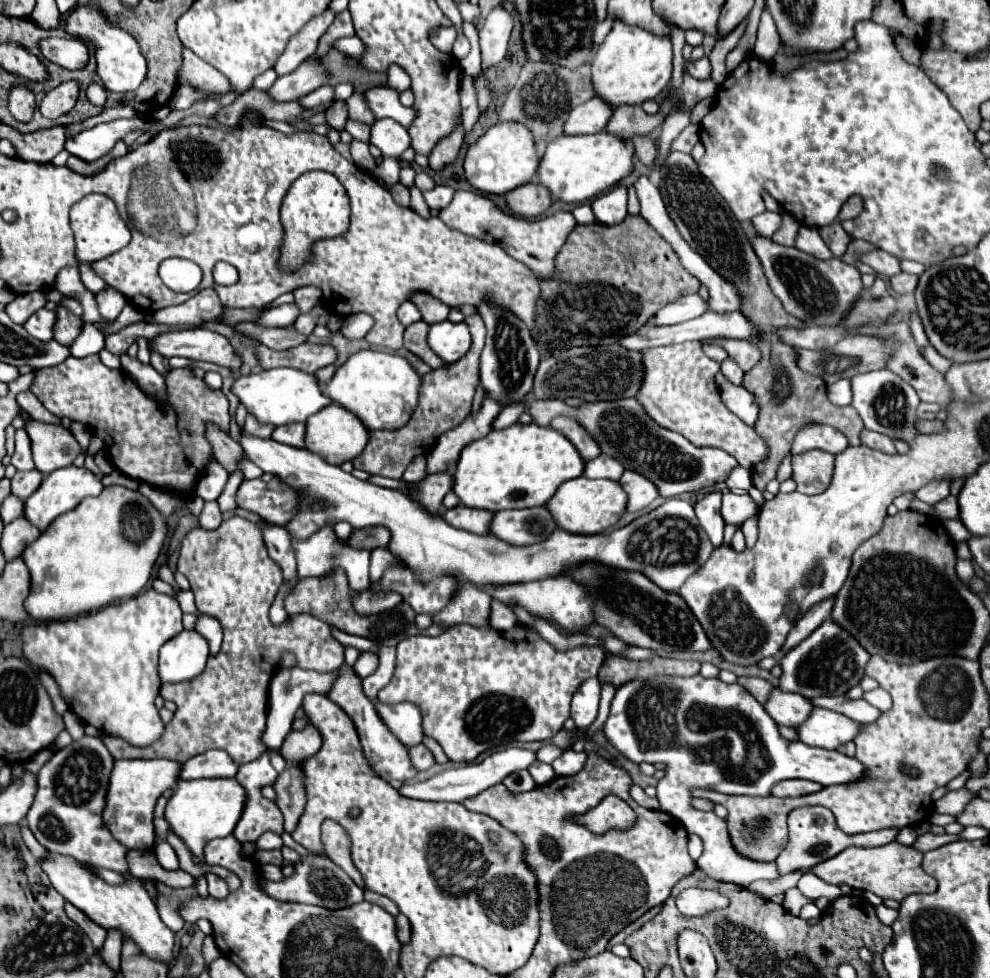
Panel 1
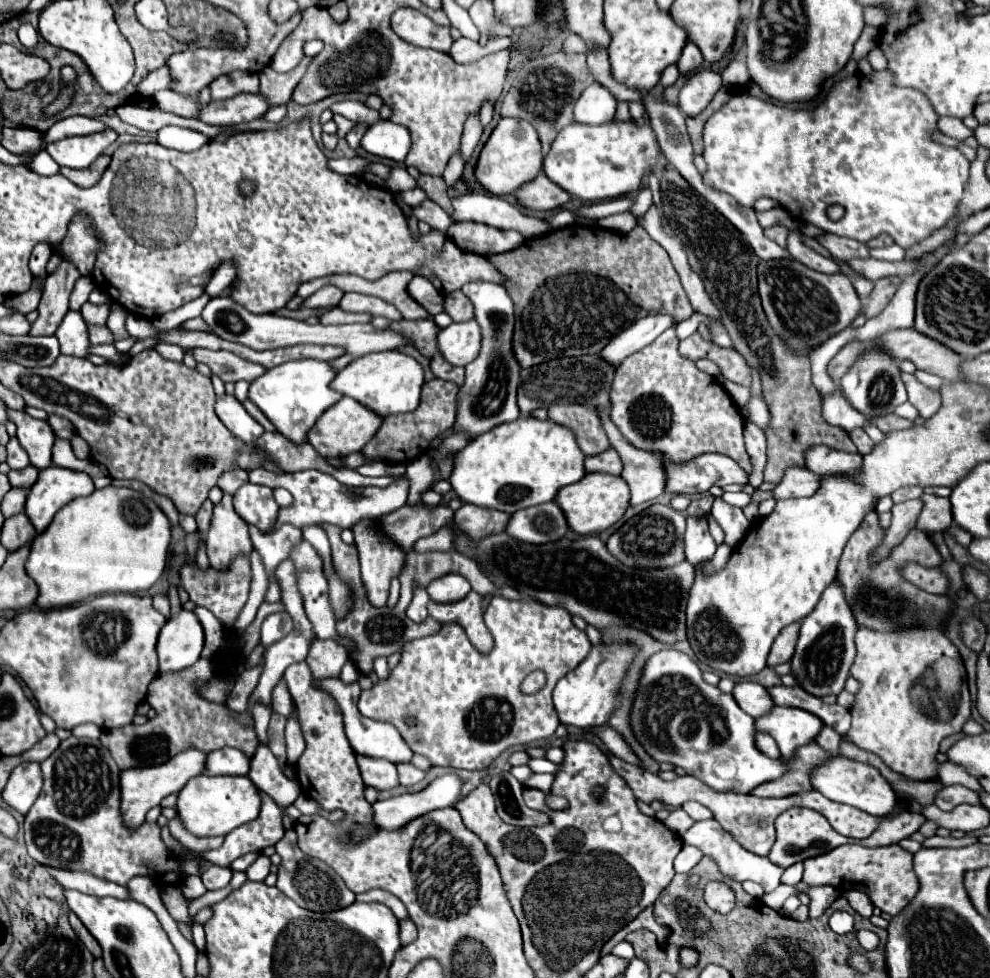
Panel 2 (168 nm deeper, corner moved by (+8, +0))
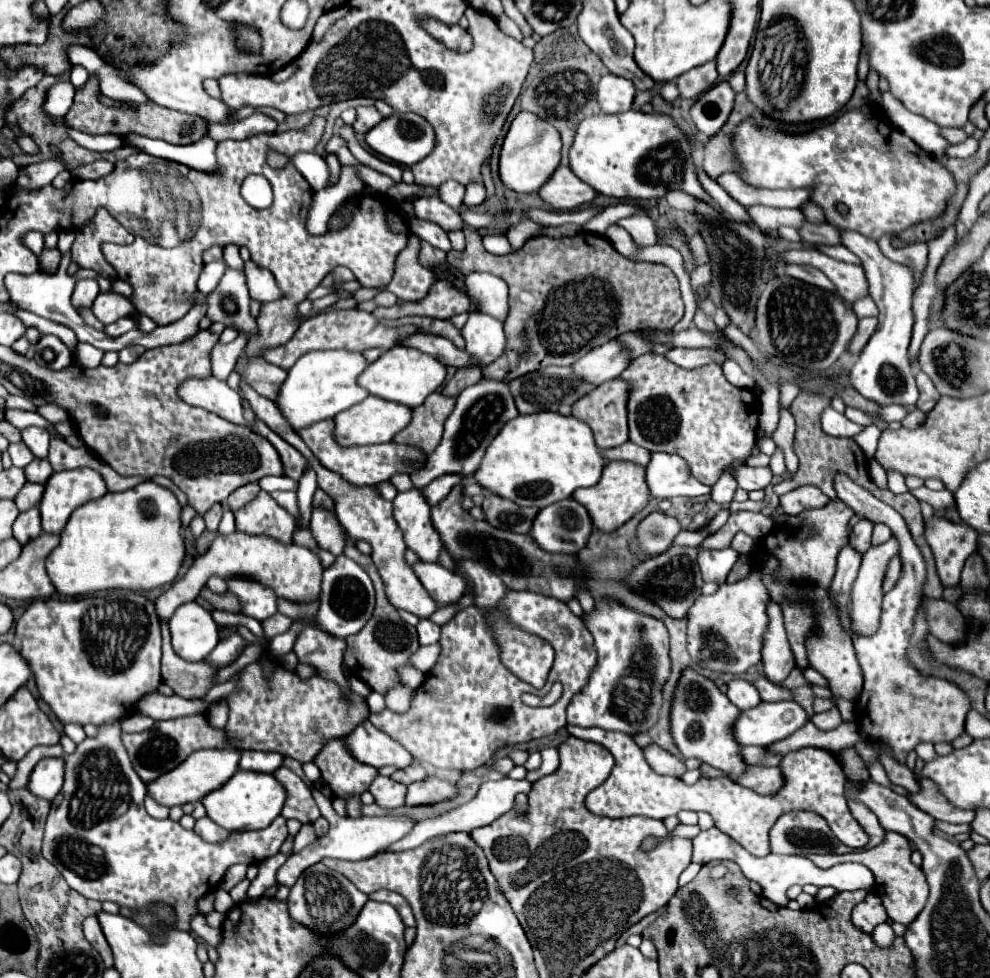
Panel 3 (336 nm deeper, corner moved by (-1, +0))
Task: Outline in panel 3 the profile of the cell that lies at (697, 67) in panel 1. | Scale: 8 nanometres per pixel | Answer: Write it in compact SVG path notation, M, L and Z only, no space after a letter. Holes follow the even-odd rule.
M727 81L717 83L709 91L705 91L691 107L691 121L695 123L697 131L705 137L715 135L727 121L731 109L733 109L735 91Z

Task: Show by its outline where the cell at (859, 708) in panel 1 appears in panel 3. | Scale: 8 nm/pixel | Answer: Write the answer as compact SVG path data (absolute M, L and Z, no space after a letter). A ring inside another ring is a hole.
M759 679L753 683L761 695L763 701L791 701L793 699L793 691L789 691L787 687L775 685L767 679Z

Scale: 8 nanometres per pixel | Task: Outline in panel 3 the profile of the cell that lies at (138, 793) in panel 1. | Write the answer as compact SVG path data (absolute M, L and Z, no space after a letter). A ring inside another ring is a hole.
M227 749L195 751L179 767L147 783L147 795L165 807L199 801L209 791L219 789L237 771L237 763L239 763L239 751L227 751Z

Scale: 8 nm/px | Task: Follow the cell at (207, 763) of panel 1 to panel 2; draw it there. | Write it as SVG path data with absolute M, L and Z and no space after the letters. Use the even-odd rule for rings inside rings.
M218 749L212 751L206 759L206 773L208 775L248 775L250 771L250 757L244 755L240 749Z

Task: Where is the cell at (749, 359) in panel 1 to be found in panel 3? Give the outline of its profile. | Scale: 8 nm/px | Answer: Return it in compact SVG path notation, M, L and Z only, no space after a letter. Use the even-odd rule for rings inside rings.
M671 349L667 359L685 369L695 369L707 363L723 363L727 357L717 349Z

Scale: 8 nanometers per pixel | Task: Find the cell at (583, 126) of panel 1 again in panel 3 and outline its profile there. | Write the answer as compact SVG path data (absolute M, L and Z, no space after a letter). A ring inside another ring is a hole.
M613 73L601 77L597 87L597 103L603 113L617 115L631 109L633 97L635 97L635 87L631 87L631 81L617 77Z

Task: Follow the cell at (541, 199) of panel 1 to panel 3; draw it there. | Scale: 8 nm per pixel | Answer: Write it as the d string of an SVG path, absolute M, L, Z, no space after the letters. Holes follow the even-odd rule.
M559 165L543 187L547 189L539 189L539 197L555 211L579 209L595 197L595 191L577 179L565 165Z

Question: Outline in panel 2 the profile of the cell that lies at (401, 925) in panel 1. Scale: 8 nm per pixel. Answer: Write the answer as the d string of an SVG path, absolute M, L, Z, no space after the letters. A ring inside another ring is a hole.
M400 921L400 941L402 945L408 945L416 939L416 925L412 921Z

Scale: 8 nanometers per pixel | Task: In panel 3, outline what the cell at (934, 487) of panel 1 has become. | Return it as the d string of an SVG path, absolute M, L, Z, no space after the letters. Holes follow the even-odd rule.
M895 537L871 547L863 555L863 563L851 591L853 633L871 635L877 629L883 599L883 575L887 563L895 555L899 555L899 543Z

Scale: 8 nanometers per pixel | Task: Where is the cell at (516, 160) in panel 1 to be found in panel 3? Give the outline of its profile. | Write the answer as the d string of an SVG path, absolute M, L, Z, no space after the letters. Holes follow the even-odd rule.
M521 111L513 119L513 123L503 139L503 147L501 147L501 155L499 155L499 177L501 177L503 185L511 191L535 193L557 169L559 159L561 159L561 137L555 131L555 127L551 127L545 119L541 119L533 113Z

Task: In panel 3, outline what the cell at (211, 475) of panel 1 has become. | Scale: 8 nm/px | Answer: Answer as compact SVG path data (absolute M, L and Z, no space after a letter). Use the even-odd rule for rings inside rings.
M223 503L223 519L221 519L221 525L219 525L219 533L227 535L227 533L233 533L233 531L235 531L235 515L229 511L227 503Z

